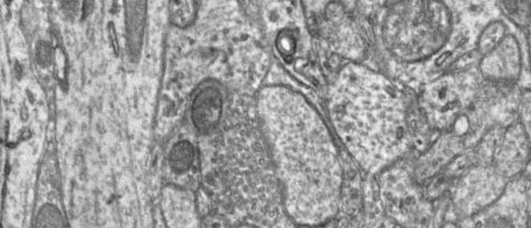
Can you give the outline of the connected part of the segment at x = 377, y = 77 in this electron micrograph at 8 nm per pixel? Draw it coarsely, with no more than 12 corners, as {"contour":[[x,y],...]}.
{"contour":[[344,60],[325,108],[363,174],[414,152],[408,97]]}

